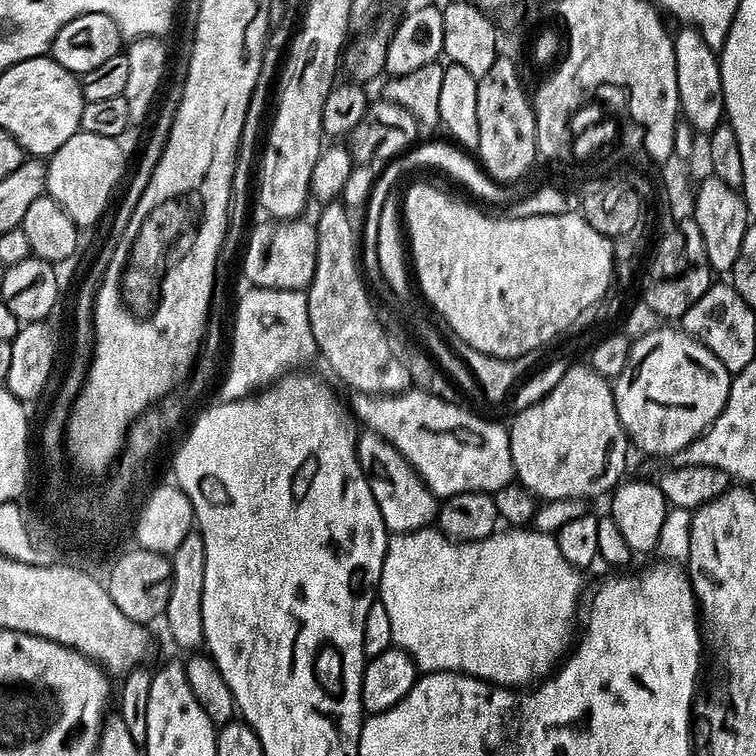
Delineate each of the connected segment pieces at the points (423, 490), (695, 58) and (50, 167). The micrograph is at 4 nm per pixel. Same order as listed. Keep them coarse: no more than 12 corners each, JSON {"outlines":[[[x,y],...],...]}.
{"outlines":[[[377,432],[356,453],[389,533],[437,519],[438,497]],[[696,28],[675,33],[683,119],[696,134],[725,119],[717,49]],[[76,132],[47,157],[47,195],[95,229],[123,181],[117,138]]]}

